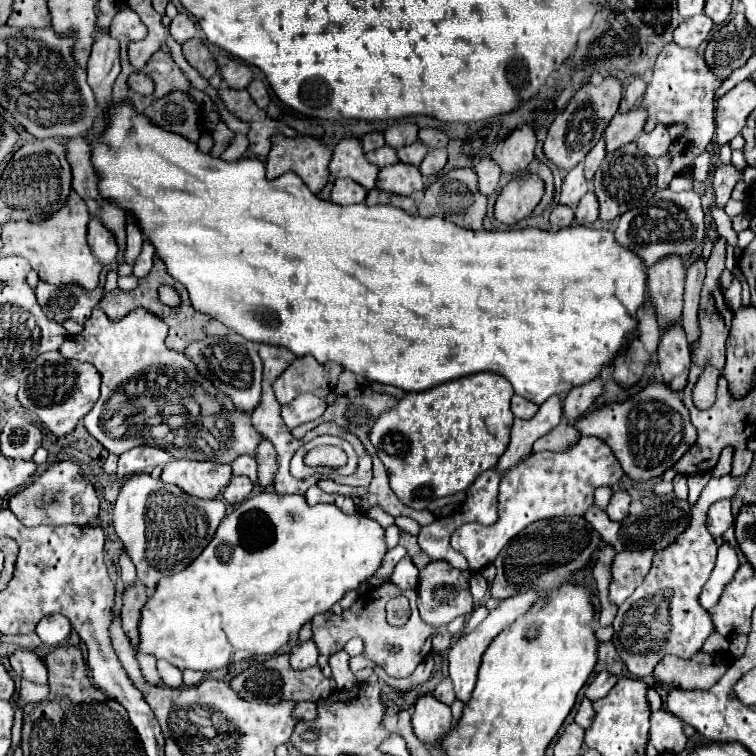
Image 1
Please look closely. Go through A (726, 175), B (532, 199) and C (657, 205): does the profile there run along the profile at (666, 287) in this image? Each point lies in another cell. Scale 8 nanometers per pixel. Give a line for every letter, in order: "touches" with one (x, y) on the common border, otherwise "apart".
A: apart
B: apart
C: touches (664, 257)

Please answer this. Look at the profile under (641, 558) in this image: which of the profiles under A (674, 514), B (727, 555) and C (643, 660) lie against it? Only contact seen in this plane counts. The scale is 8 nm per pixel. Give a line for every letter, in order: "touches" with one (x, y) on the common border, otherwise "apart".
A: touches (636, 549)
B: apart
C: touches (643, 579)

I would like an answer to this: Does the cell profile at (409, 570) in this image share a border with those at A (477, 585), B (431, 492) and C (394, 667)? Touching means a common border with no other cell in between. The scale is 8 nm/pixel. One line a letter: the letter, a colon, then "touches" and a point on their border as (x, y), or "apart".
A: apart
B: apart
C: touches (399, 587)

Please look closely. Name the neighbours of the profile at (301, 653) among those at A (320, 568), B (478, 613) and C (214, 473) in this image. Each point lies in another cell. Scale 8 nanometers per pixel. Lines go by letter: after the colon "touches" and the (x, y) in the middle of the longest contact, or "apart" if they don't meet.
A: touches (290, 639)
B: apart
C: apart

